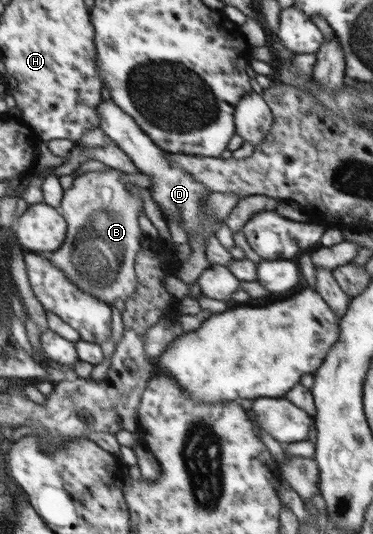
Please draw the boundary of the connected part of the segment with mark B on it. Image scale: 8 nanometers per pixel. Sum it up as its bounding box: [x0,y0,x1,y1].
[48,167,150,305]

